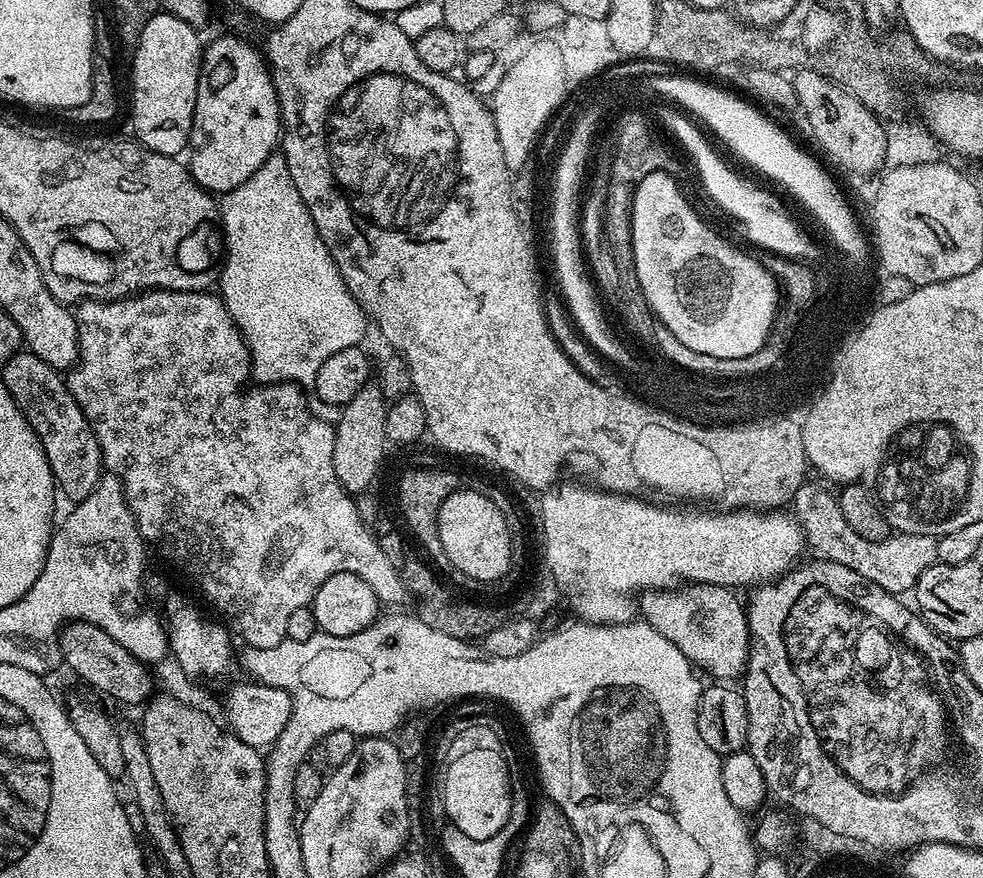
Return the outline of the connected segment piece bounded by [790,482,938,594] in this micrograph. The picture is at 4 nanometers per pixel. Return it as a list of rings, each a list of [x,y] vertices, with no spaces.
[[[806,482],[796,491],[790,505],[796,521],[804,532],[806,544],[812,548],[817,557],[822,560],[833,560],[858,574],[863,580],[873,580],[882,590],[893,594],[911,593],[915,589],[918,578],[931,564],[938,561],[938,539],[926,534],[906,534],[896,532],[889,534],[884,540],[871,541],[862,538],[846,522],[839,509],[839,502],[835,495],[824,488],[819,488],[819,483]]]

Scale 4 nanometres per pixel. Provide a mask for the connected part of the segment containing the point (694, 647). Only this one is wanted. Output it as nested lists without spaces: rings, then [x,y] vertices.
[[[688,584],[675,590],[643,593],[638,600],[638,612],[662,638],[670,638],[701,673],[709,672],[720,682],[732,682],[735,676],[743,677],[750,647],[748,613],[736,596],[739,595],[733,589],[717,584]]]

